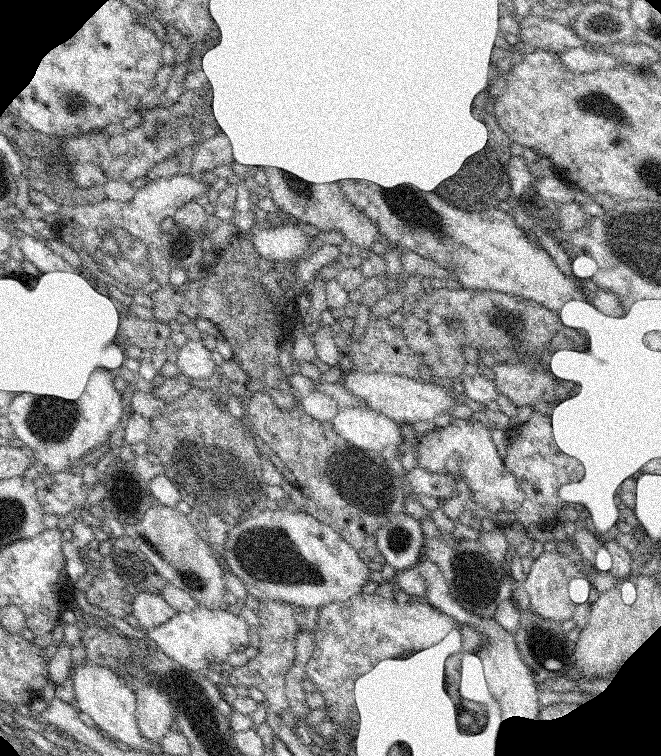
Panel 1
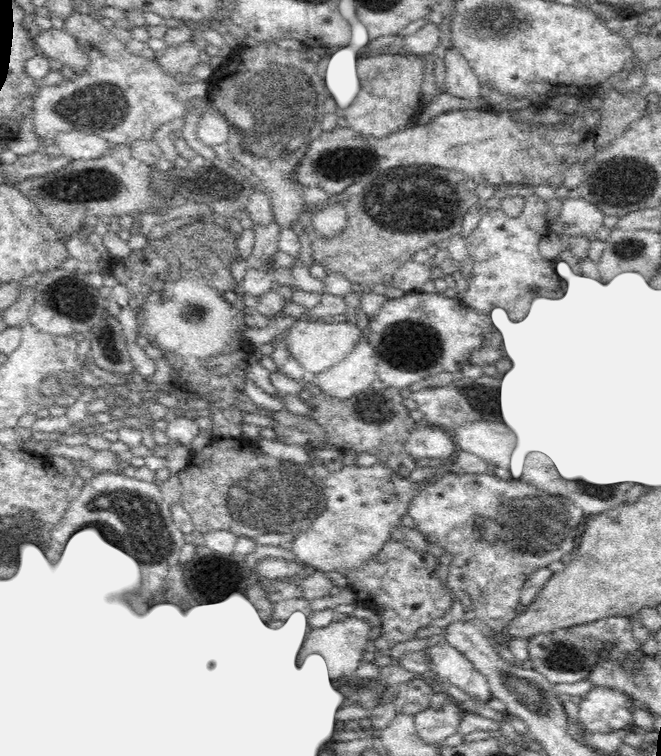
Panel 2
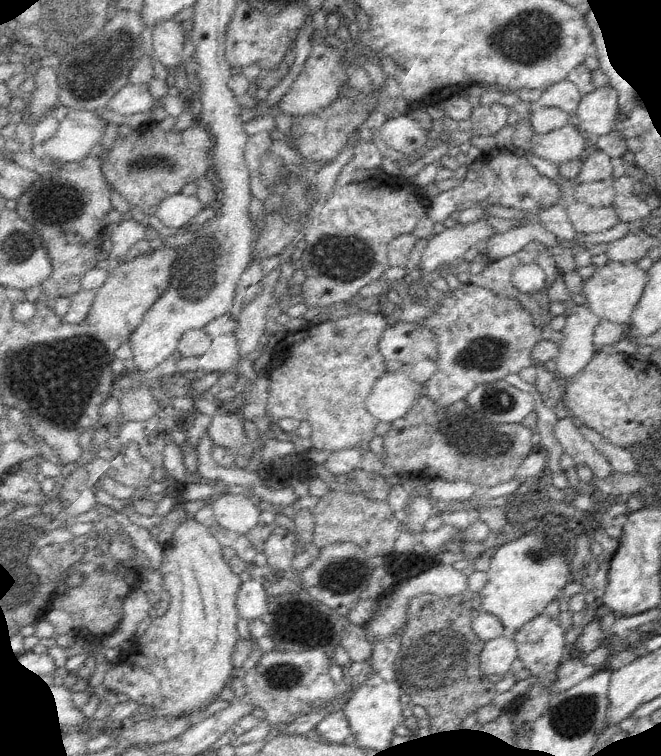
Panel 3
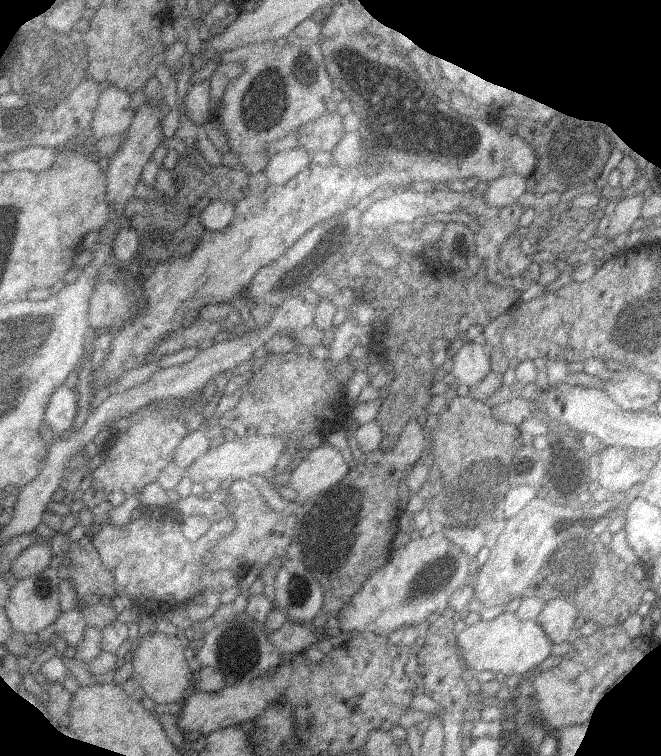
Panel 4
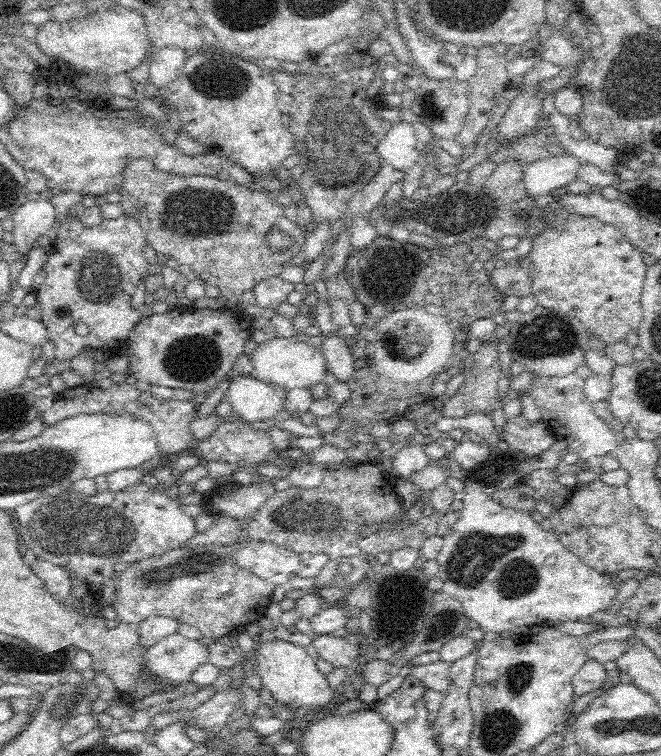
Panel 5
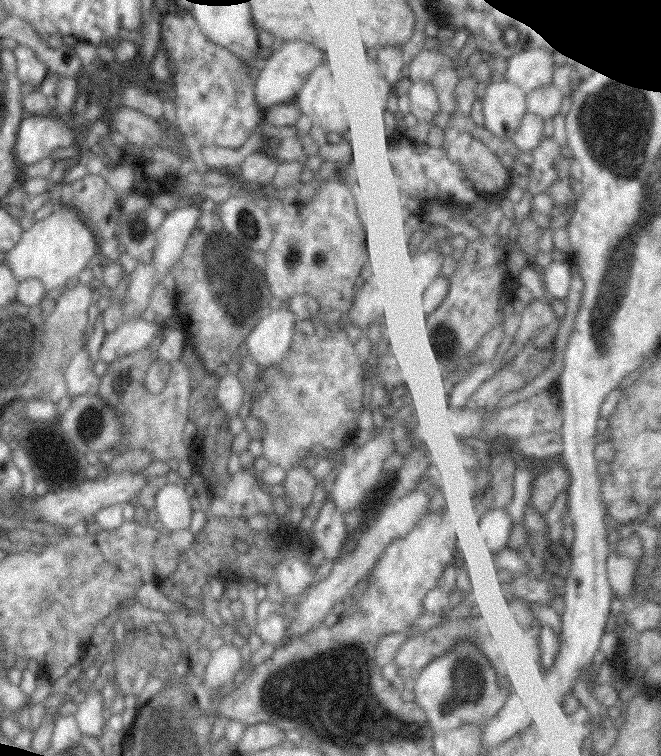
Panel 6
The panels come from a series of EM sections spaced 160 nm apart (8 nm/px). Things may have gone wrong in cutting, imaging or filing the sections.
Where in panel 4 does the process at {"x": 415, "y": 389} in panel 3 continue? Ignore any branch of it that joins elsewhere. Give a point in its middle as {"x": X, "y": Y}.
{"x": 316, "y": 471}

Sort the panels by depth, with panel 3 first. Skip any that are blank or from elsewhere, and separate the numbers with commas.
3, 6, 4, 1, 2, 5

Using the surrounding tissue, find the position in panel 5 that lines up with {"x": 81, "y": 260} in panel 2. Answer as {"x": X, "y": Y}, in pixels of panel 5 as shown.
{"x": 527, "y": 298}

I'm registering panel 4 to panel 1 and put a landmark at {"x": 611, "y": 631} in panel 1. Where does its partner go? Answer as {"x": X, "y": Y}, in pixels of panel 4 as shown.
{"x": 110, "y": 717}

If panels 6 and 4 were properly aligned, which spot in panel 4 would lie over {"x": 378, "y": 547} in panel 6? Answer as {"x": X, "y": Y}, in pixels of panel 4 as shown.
{"x": 307, "y": 242}

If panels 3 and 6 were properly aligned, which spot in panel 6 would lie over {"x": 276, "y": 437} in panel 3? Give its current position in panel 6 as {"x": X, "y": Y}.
{"x": 242, "y": 460}

